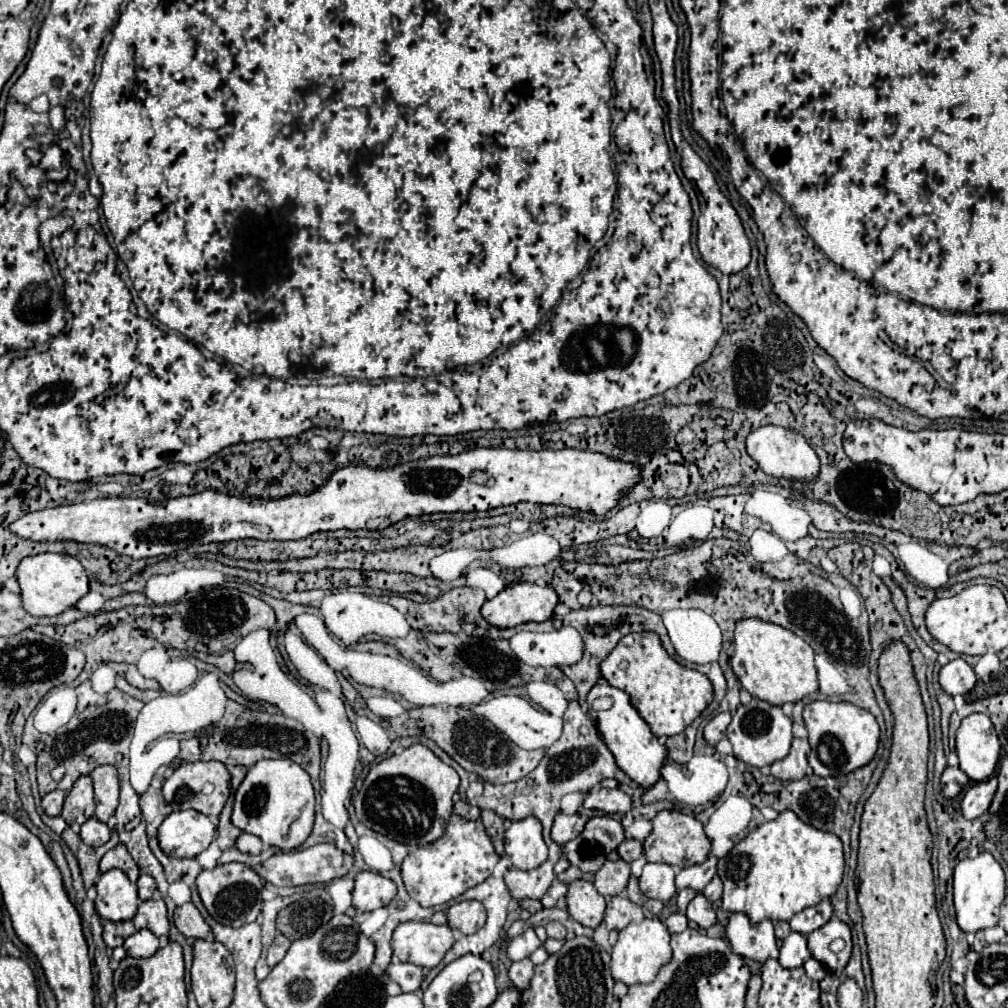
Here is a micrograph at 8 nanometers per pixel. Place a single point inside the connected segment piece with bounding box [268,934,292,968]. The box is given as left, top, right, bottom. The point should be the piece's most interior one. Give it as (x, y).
(280, 946)

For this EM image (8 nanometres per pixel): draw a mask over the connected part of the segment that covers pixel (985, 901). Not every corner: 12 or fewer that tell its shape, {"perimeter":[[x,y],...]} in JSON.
{"perimeter":[[990,852],[954,870],[962,932],[996,926],[1004,870]]}

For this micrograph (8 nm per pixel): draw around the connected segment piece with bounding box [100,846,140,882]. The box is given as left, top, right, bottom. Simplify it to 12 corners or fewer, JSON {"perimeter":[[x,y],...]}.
{"perimeter":[[116,846],[104,854],[100,872],[120,868],[130,878],[138,880],[140,870],[126,846]]}

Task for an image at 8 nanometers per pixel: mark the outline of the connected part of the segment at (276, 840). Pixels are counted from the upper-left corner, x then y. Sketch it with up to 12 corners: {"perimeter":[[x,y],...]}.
{"perimeter":[[288,758],[260,760],[232,822],[264,846],[310,836],[316,796]]}

